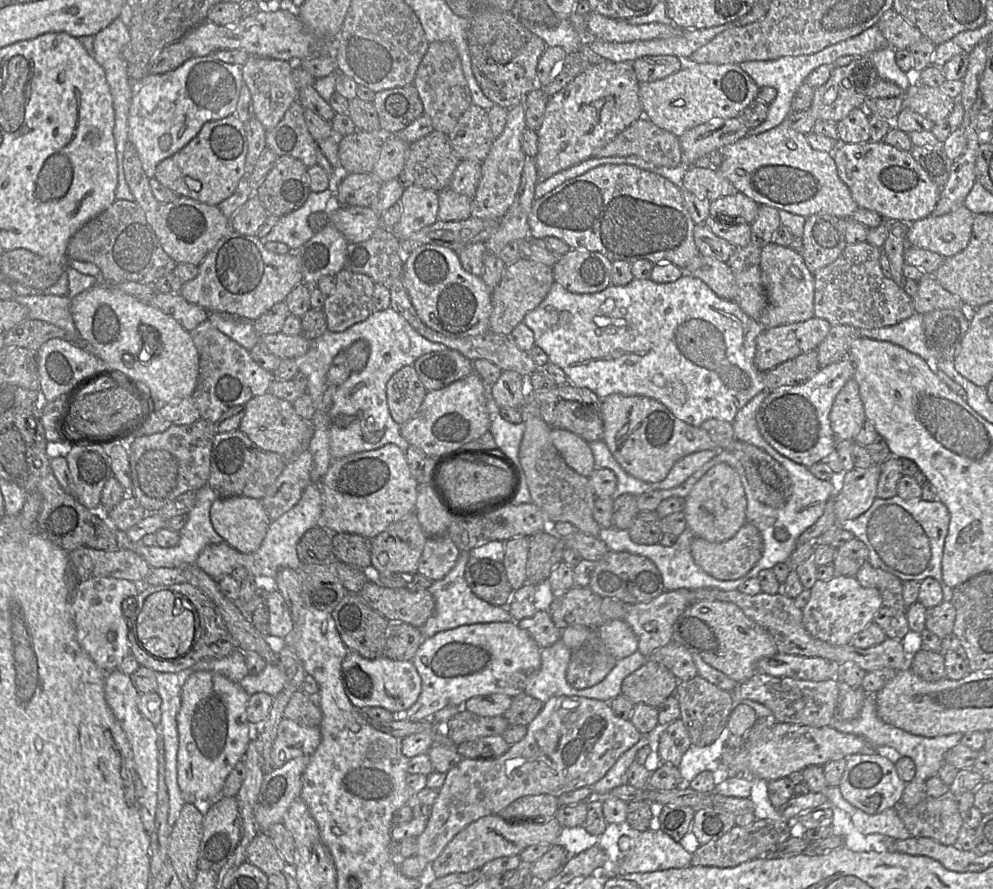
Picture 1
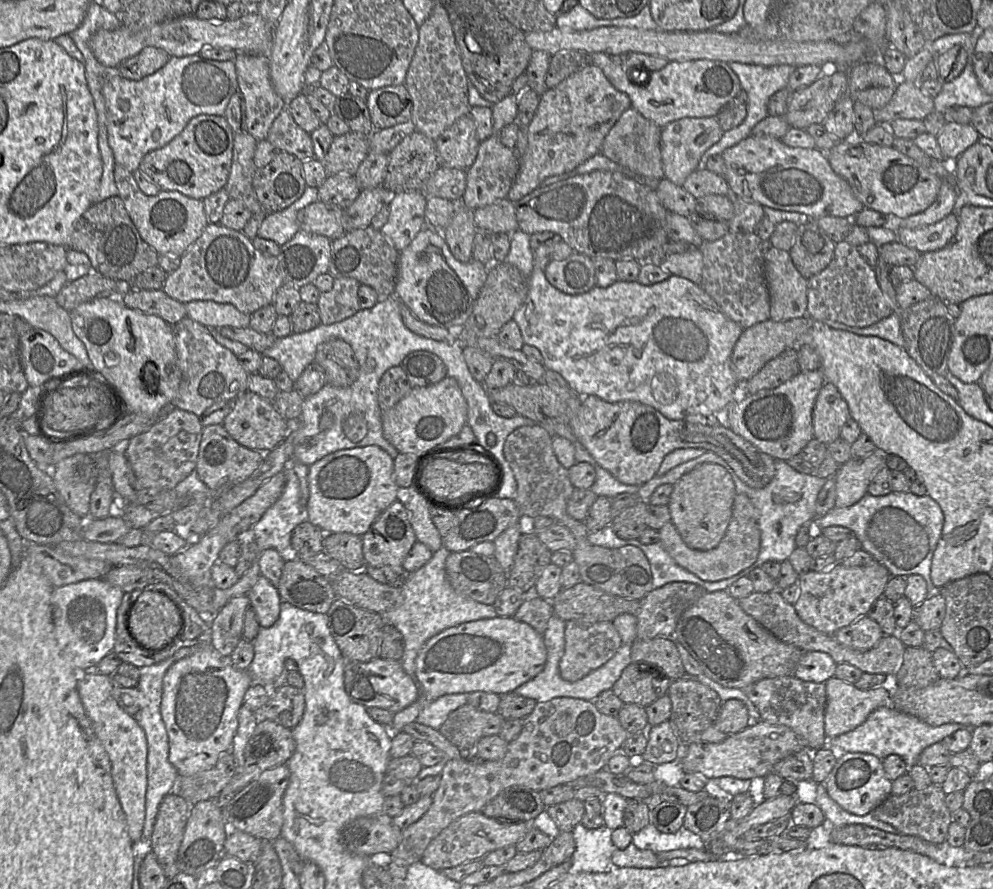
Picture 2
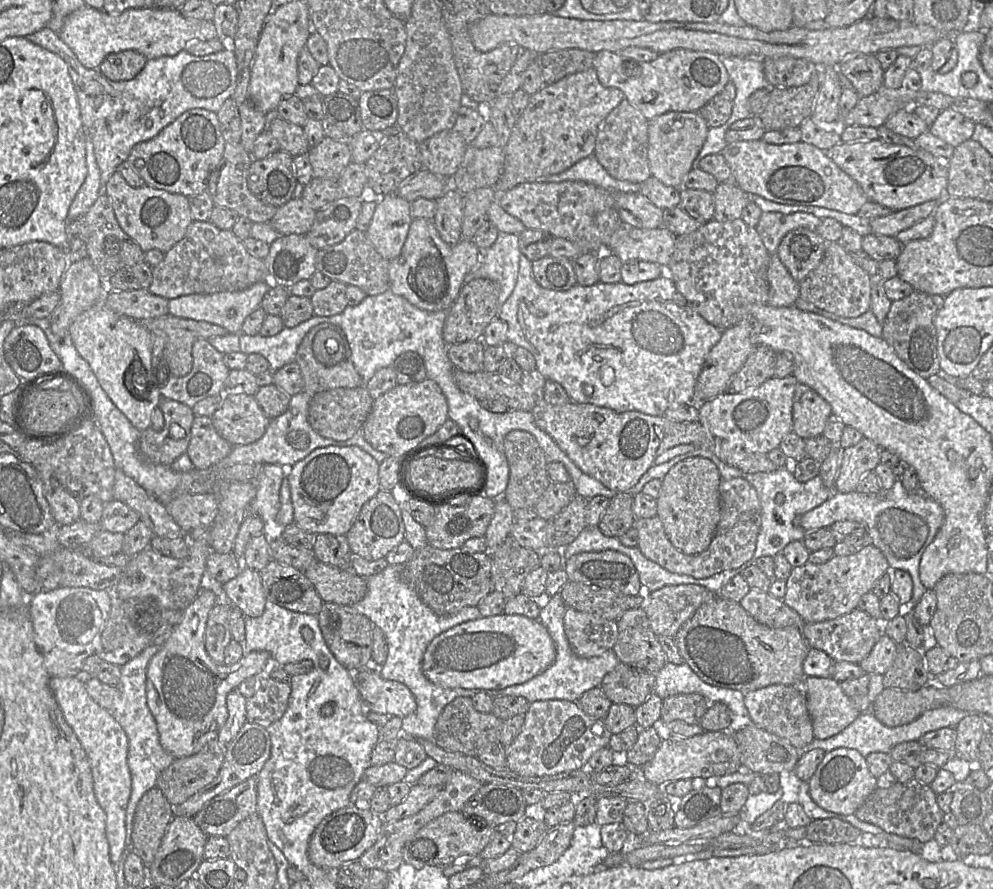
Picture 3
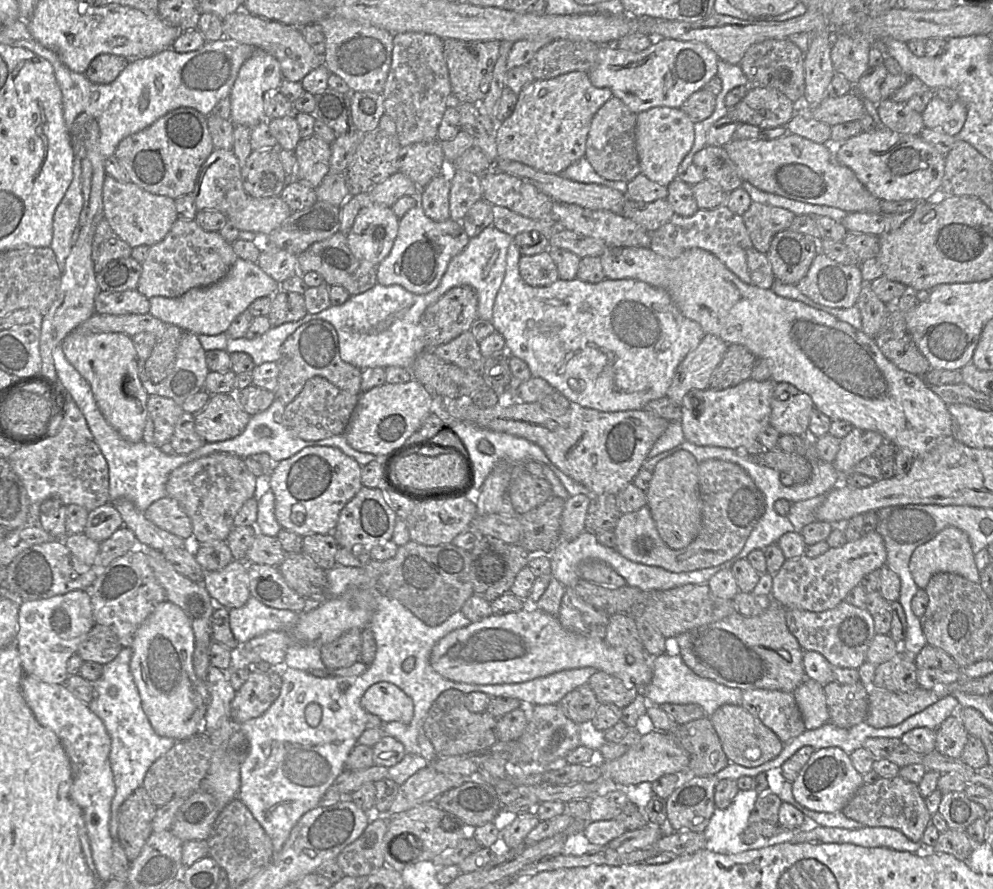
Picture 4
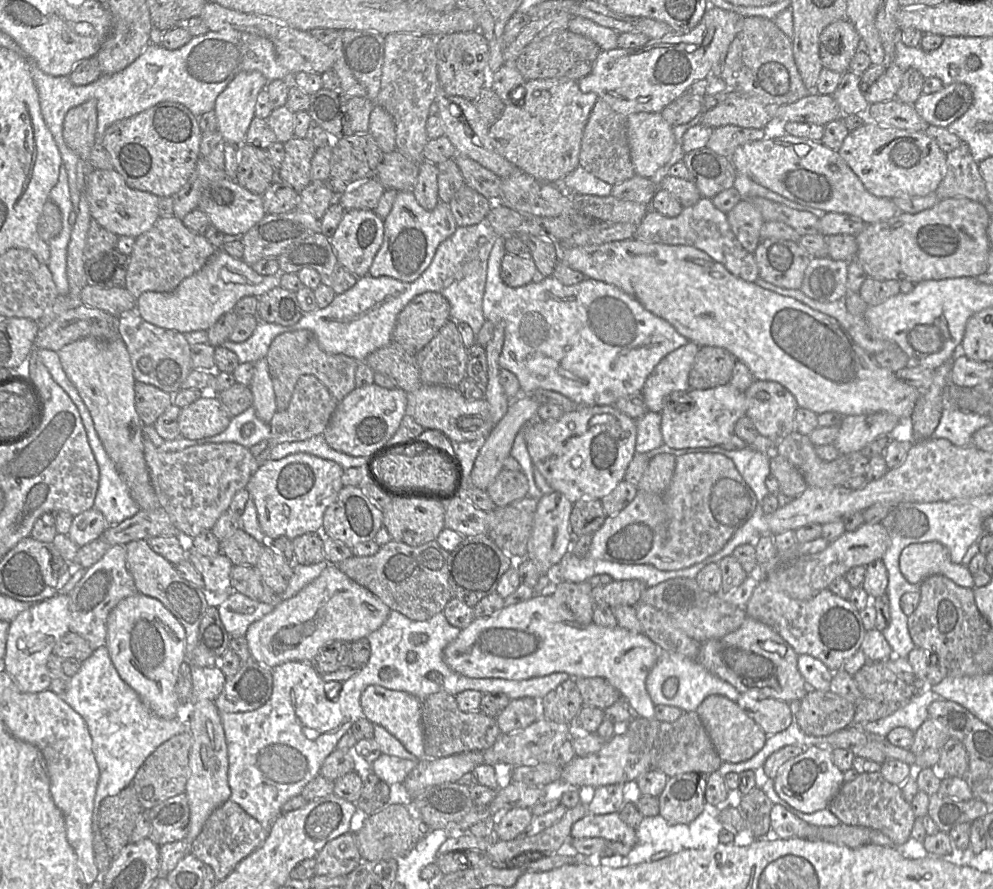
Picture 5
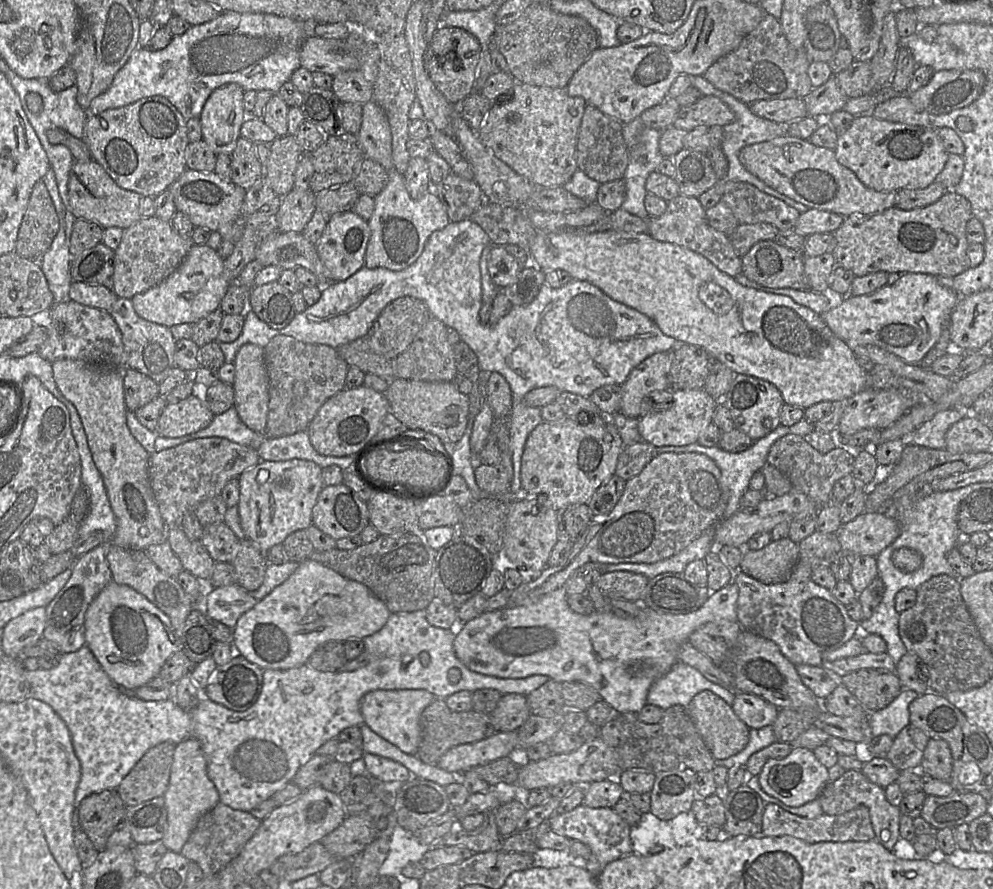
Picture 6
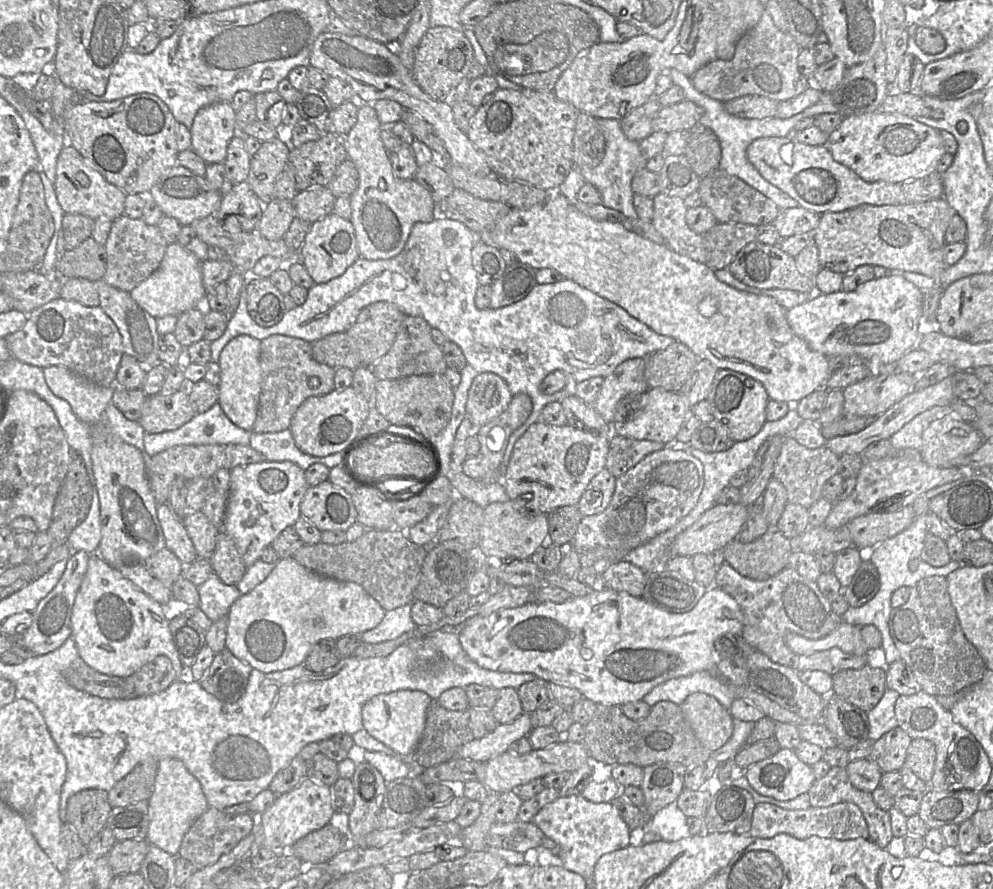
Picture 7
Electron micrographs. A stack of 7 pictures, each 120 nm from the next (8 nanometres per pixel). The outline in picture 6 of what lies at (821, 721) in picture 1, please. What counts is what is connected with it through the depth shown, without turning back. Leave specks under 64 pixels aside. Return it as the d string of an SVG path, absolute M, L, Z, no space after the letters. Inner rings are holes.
M744 692L736 694L732 708L749 728L756 729L772 726L779 713L779 708L771 702Z

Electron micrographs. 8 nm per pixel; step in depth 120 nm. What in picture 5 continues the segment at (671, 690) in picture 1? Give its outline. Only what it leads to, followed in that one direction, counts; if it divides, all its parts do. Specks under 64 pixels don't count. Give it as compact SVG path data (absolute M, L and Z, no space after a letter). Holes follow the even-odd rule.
M600 677L575 679L584 706L597 707L602 710L613 705L622 695L607 680Z

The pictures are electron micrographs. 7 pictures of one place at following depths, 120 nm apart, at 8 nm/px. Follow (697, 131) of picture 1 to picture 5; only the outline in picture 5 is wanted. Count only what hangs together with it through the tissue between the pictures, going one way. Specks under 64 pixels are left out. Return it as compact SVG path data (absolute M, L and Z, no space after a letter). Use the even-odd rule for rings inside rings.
M638 112L627 117L626 128L635 174L650 179L668 162L676 146L673 126L660 113Z

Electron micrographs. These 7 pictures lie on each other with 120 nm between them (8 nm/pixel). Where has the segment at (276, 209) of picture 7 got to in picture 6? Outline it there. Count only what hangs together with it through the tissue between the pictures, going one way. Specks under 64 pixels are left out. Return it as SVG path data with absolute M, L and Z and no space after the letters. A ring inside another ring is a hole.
M292 190L282 197L274 216L279 232L302 232L316 211L315 194L310 190Z

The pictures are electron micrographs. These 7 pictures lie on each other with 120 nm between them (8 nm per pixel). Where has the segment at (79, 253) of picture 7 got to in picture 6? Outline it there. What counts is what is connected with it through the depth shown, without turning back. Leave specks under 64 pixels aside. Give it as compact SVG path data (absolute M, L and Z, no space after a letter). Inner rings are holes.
M102 242L78 256L71 256L70 274L75 282L102 285L112 290L113 273L114 251Z

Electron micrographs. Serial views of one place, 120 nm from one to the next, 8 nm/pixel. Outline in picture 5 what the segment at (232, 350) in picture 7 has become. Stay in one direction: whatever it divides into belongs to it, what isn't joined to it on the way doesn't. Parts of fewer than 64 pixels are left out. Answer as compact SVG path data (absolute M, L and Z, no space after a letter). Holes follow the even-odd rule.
M266 358L257 360L253 365L253 376L248 386L253 395L252 407L261 421L270 423L277 412L277 405L269 366Z

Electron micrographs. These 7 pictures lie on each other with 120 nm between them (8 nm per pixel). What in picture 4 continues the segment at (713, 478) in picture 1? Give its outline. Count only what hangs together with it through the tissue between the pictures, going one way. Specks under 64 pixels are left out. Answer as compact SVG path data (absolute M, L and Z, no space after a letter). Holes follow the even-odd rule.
M680 450L657 463L645 492L656 528L671 549L688 546L698 535L702 521L702 502L698 482L699 462L689 452Z

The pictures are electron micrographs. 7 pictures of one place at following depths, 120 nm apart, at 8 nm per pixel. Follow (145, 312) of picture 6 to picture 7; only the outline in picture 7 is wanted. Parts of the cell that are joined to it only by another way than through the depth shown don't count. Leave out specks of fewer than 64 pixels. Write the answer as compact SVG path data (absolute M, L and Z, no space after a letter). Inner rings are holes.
M179 243L168 244L159 267L131 292L131 298L154 318L178 316L190 309L200 308L207 289L202 281L202 261Z

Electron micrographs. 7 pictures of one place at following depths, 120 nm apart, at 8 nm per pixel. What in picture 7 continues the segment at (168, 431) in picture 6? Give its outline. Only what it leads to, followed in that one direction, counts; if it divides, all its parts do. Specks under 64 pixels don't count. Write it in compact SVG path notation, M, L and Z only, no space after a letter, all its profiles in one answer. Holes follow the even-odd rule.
M187 391L171 394L162 392L148 396L138 423L146 433L161 433L176 430L196 415Z

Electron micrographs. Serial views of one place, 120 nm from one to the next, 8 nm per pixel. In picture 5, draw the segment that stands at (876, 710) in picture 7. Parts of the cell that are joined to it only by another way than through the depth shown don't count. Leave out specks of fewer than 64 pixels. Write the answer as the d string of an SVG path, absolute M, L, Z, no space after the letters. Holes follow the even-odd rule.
M918 689L918 693L891 715L857 726L860 726L866 733L881 736L886 736L891 730L897 727L905 727L915 732L929 719L929 705L933 701L940 699L944 698L934 693L931 689Z

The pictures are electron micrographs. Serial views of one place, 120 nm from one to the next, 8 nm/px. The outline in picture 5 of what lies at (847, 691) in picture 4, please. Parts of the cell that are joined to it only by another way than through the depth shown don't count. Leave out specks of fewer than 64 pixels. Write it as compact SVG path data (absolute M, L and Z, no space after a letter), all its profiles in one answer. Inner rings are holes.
M809 690L801 700L795 721L812 736L828 735L854 724L856 704L831 690Z

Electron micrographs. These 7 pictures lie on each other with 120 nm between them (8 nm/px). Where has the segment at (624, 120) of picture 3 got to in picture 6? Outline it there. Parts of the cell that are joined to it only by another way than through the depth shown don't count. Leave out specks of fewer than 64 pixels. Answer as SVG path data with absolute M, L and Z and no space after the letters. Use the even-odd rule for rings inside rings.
M586 105L576 143L577 168L600 184L620 180L629 163L628 149L622 135L622 123Z

